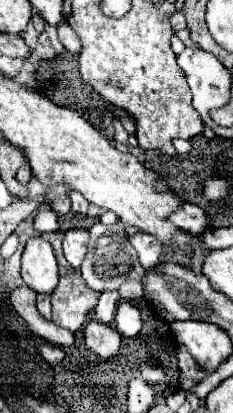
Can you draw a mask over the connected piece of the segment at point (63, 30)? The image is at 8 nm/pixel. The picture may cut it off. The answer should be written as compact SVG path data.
M60 22L58 24L58 38L62 42L62 46L72 52L72 54L78 54L80 52L80 40L76 36L76 32L70 28L68 22Z

